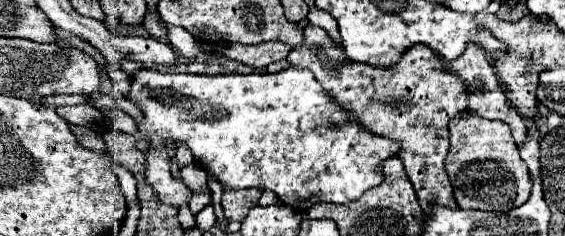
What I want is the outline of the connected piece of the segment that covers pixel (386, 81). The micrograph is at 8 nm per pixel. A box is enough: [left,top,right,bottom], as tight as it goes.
[285,26,467,216]

